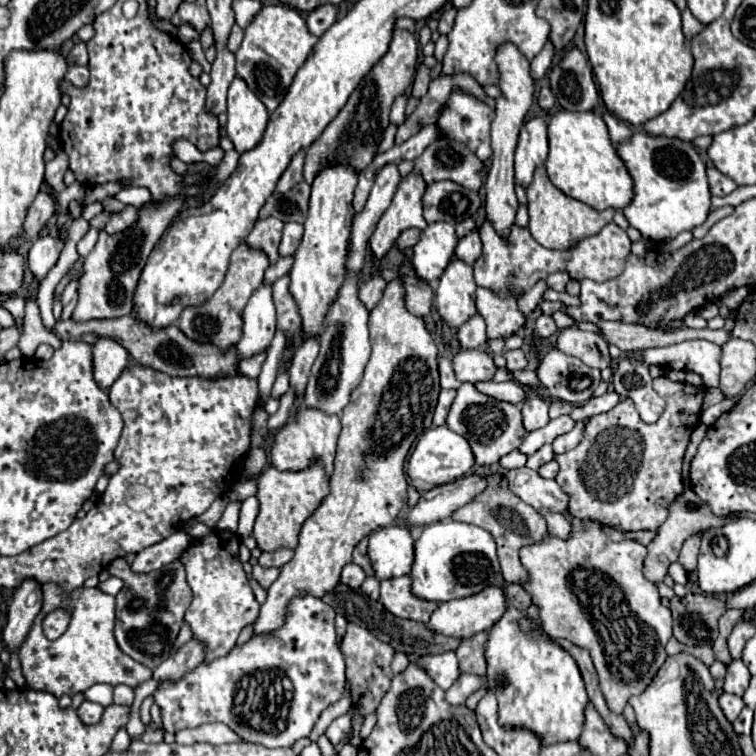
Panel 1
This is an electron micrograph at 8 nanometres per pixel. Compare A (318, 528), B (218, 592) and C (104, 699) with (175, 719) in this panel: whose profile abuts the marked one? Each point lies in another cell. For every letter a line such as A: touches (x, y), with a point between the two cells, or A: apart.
A: touches (285, 611)
B: touches (220, 656)
C: apart

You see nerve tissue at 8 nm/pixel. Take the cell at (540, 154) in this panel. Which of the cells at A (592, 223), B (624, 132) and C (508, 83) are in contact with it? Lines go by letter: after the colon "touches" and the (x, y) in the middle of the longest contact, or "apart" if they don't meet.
A: touches (533, 175)
B: apart
C: touches (514, 154)

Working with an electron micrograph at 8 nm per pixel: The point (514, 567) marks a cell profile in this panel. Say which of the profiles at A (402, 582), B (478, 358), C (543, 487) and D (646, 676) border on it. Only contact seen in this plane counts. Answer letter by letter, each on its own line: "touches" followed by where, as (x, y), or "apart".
A: apart
B: apart
C: touches (518, 496)
D: touches (521, 562)

